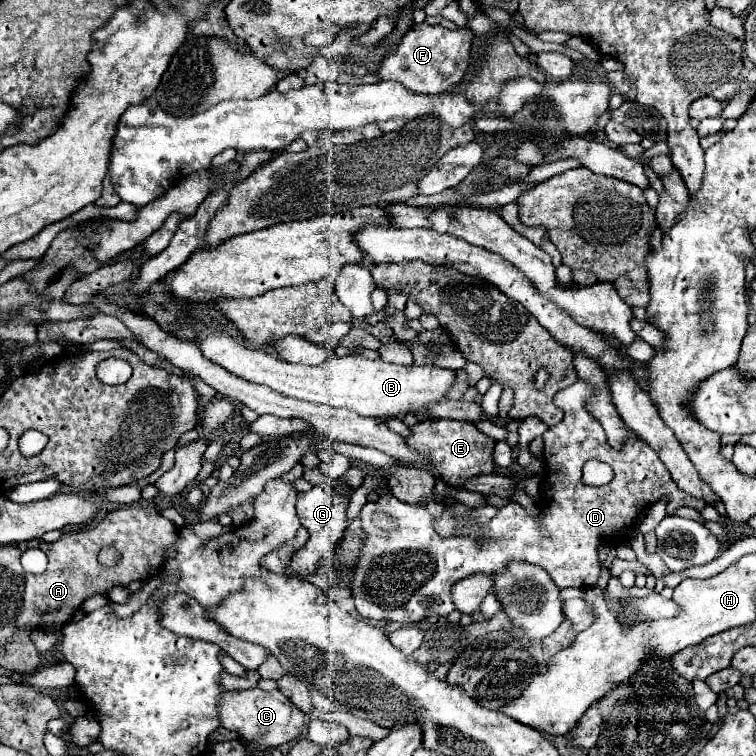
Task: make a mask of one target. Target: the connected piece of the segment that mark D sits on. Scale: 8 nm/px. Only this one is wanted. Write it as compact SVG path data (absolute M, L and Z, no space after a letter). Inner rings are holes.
M577 381L555 395L555 405L565 411L565 417L561 423L543 433L545 480L553 486L553 493L549 495L551 507L541 515L541 521L525 515L525 509L511 501L501 507L499 513L485 527L481 527L481 531L455 539L443 539L435 535L433 517L427 509L403 503L391 493L381 495L375 503L369 501L361 511L363 547L351 579L351 593L359 615L363 619L399 623L417 623L429 615L445 617L455 609L449 591L455 581L473 573L495 575L505 567L505 563L509 563L509 559L523 559L545 567L561 589L587 589L599 579L599 545L609 539L619 541L623 535L629 537L629 531L633 531L645 507L667 497L669 515L673 515L679 507L693 507L697 511L705 509L707 503L703 503L703 499L697 499L677 487L655 451L635 433L623 451L609 447L601 423L583 407L587 395L593 393L595 389L589 383ZM589 459L599 459L611 465L615 471L613 481L603 487L585 485L581 479L581 469ZM375 511L385 511L391 515L397 529L393 533L385 533L375 527L371 521Z

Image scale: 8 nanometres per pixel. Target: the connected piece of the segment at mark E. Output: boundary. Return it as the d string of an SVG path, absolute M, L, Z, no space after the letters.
M427 419L419 421L417 425L409 427L409 437L405 443L427 455L435 469L439 471L439 477L445 479L451 487L461 487L467 479L475 475L490 474L494 470L493 451L496 441L483 435L475 429L473 423L467 421L453 421L453 419Z

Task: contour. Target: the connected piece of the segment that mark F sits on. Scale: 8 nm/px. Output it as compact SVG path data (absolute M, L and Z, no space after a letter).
M413 25L405 35L397 51L389 53L379 67L379 81L399 81L403 87L423 95L439 95L443 91L451 91L467 73L471 63L471 45L473 31L469 27L461 27L457 31L445 29L441 25Z

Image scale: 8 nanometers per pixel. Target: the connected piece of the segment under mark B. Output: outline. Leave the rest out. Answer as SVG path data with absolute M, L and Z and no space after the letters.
M225 333L209 335L201 343L201 351L209 361L221 365L229 373L243 377L251 383L267 385L279 391L281 395L303 399L309 403L345 407L363 417L377 417L383 421L391 417L401 417L405 413L421 413L427 403L441 401L455 381L455 375L449 369L439 369L433 365L403 367L403 365L385 363L383 359L369 361L361 355L329 357L325 363L317 367L291 365L269 353L257 351L253 347L245 347L241 341Z

